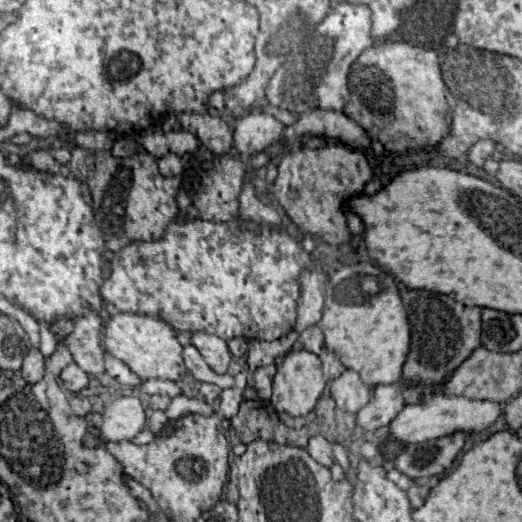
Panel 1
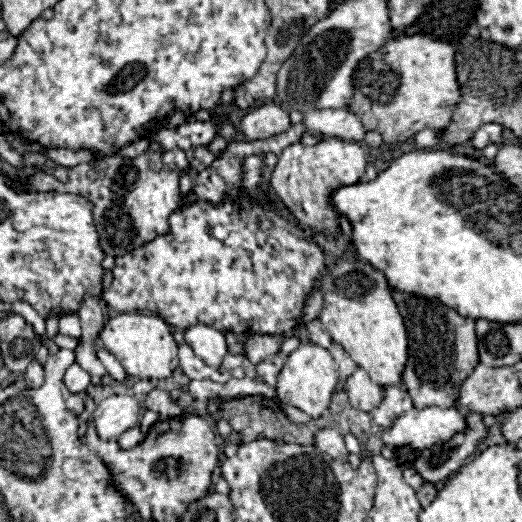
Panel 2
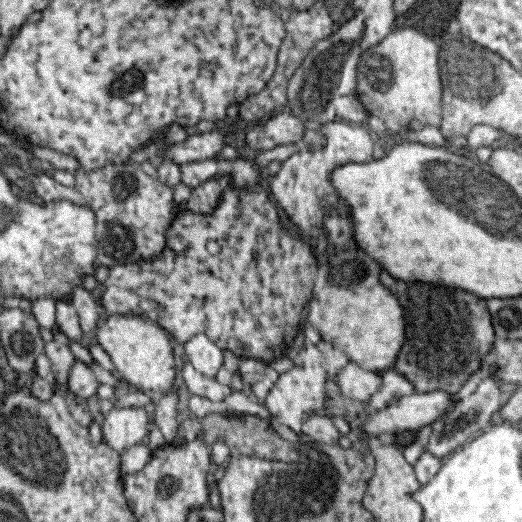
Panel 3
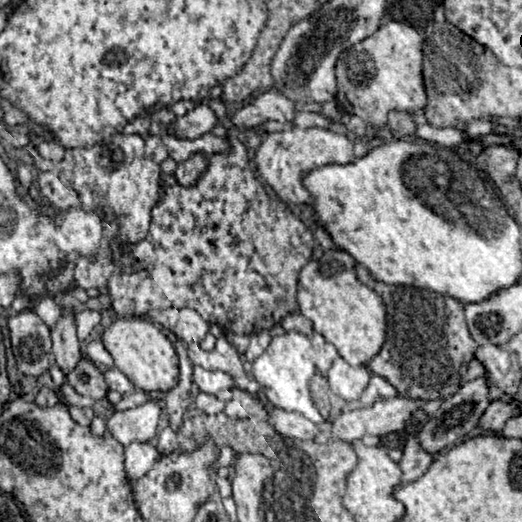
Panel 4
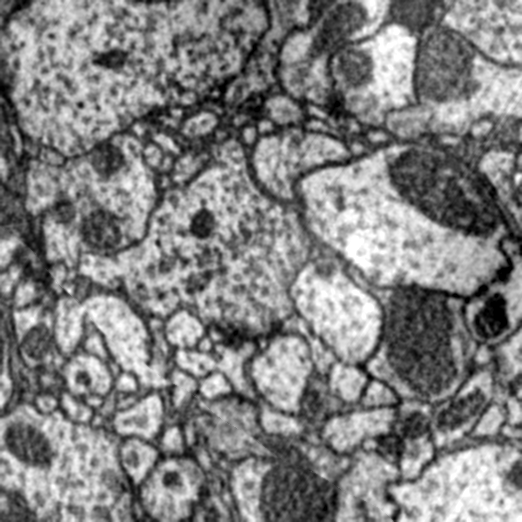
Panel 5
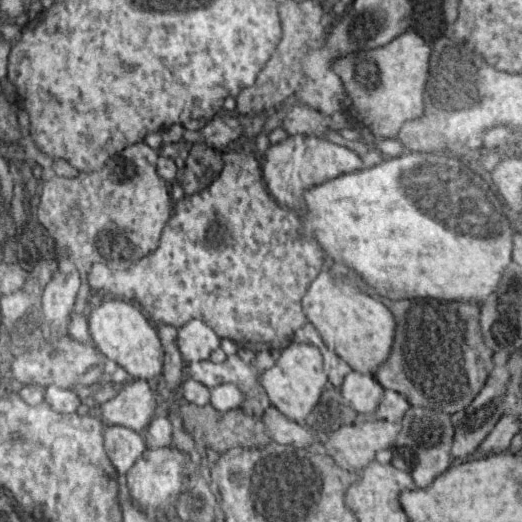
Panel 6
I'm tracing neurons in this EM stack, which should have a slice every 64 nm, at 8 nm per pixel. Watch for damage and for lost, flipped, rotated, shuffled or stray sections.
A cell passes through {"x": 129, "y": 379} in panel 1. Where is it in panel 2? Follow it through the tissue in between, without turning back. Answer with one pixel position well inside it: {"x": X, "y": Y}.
{"x": 115, "y": 368}

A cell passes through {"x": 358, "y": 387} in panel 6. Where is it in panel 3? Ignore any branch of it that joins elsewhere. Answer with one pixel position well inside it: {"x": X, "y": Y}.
{"x": 360, "y": 386}

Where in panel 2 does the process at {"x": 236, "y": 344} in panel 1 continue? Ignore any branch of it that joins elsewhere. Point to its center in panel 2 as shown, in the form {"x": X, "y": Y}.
{"x": 237, "y": 342}

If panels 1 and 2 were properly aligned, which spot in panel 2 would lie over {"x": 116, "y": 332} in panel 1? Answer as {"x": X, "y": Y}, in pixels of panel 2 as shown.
{"x": 117, "y": 333}

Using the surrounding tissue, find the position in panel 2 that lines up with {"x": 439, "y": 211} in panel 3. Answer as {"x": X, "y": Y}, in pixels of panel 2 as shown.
{"x": 436, "y": 217}

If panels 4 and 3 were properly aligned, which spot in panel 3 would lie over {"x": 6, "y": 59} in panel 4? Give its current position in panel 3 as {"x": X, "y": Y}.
{"x": 9, "y": 90}

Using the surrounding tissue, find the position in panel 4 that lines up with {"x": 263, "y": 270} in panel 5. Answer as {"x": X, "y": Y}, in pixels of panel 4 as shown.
{"x": 264, "y": 268}

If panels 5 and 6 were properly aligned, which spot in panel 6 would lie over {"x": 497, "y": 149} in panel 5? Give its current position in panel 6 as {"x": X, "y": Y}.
{"x": 510, "y": 159}

